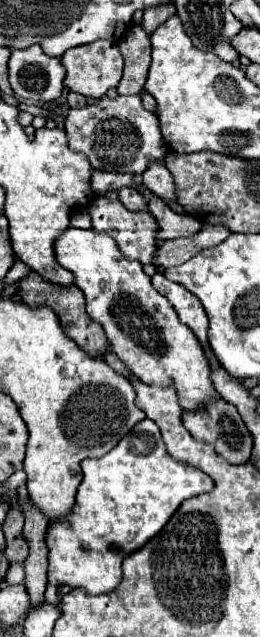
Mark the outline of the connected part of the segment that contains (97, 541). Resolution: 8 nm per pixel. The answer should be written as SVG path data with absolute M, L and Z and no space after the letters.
M143 419L101 459L81 461L83 481L77 503L63 523L47 529L49 583L47 603L53 603L57 585L79 587L89 595L111 593L121 581L121 563L149 539L153 539L171 519L183 501L199 493L213 491L213 481L203 471L177 463L161 441L159 427Z

